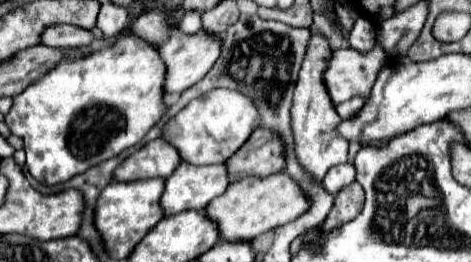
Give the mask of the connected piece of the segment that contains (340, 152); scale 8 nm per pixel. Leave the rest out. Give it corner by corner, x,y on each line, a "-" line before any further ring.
312,34
310,44
308,44
308,54
304,58
304,64
302,64
302,70
298,76
298,84
294,90
292,110
290,110
296,158
298,158
300,166
304,168
304,172
308,172
312,176
312,180
316,180
316,182
322,182
328,168
332,168
336,164
344,164
346,156
348,156
348,142
344,142
344,138
336,138
332,134
332,126
336,126
336,122
340,122
340,116
336,114
332,100
328,98
328,92
324,90
324,80
322,80
322,72
324,72
324,66
326,66
326,60
330,58
330,54
332,54
332,50
330,50
326,38
320,34

